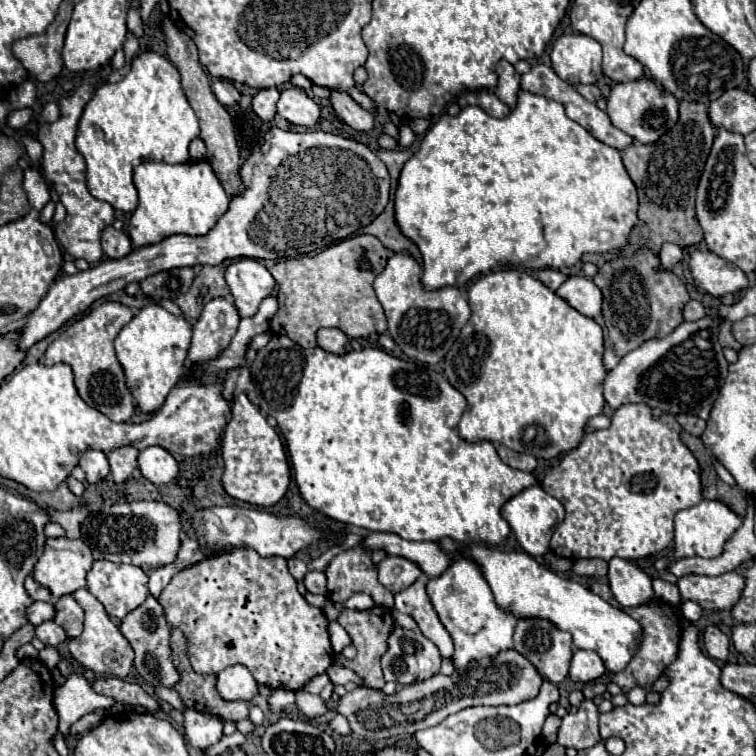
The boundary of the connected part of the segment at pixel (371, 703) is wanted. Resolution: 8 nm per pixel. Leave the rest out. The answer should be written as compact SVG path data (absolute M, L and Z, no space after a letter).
M515 649L501 651L501 657L493 657L487 661L473 661L467 671L455 669L453 675L433 675L425 681L417 681L409 687L401 687L401 691L393 695L383 695L377 689L357 687L340 697L336 711L347 719L349 726L357 737L363 739L385 739L393 735L409 733L413 735L419 729L427 729L431 725L441 723L447 715L457 713L465 707L473 705L517 705L527 699L537 697L539 687L543 683L543 675L535 669L535 665Z

